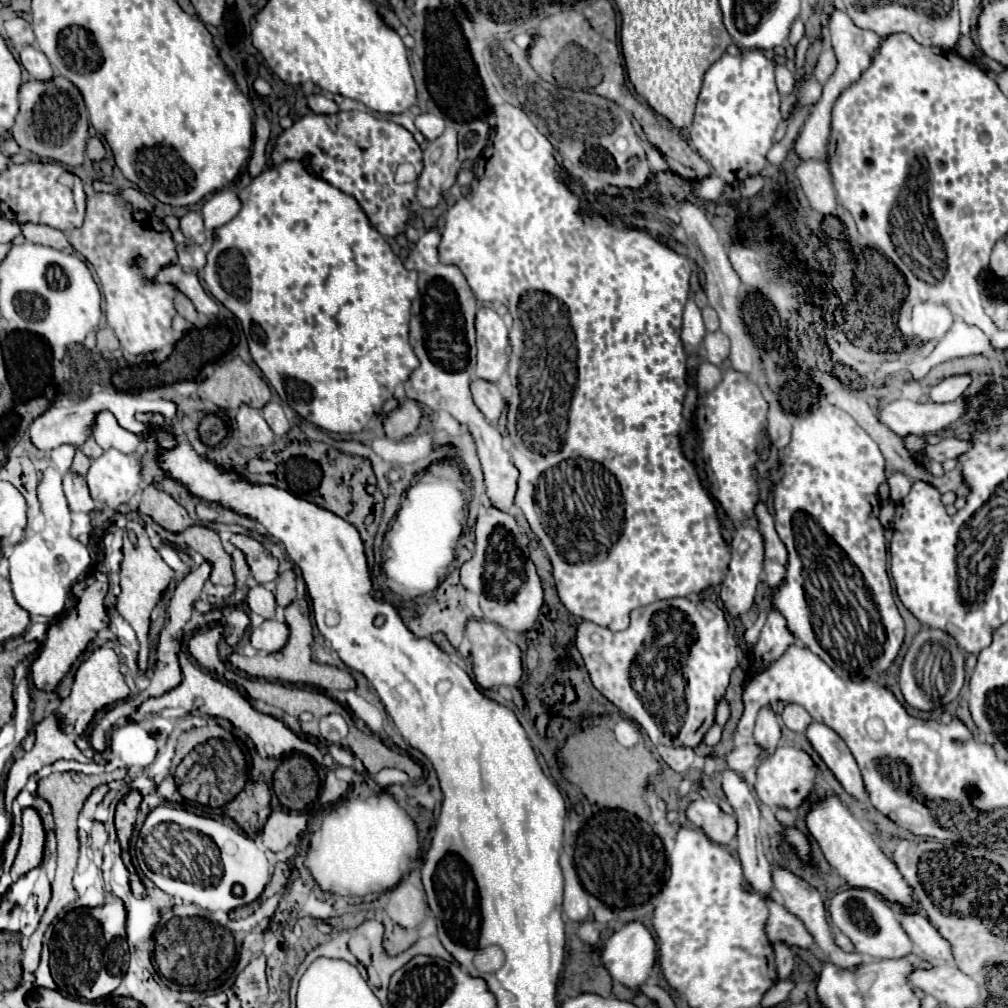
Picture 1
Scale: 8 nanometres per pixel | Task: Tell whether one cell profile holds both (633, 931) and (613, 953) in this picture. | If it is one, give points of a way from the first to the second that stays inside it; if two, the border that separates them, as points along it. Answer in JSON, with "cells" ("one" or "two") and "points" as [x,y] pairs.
{"cells":"one","points":[[620,944]]}

